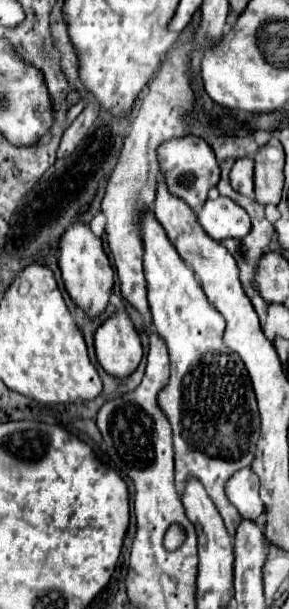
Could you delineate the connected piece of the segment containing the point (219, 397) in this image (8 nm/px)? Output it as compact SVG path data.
M152 211L142 217L142 239L152 325L164 339L170 355L170 377L158 393L158 407L174 433L176 491L182 495L188 479L196 477L218 507L230 537L234 537L242 515L228 501L224 485L236 471L250 467L256 453L260 413L254 389L242 359L232 351L228 353L228 347L222 343L224 317L208 303L194 271L180 259Z

